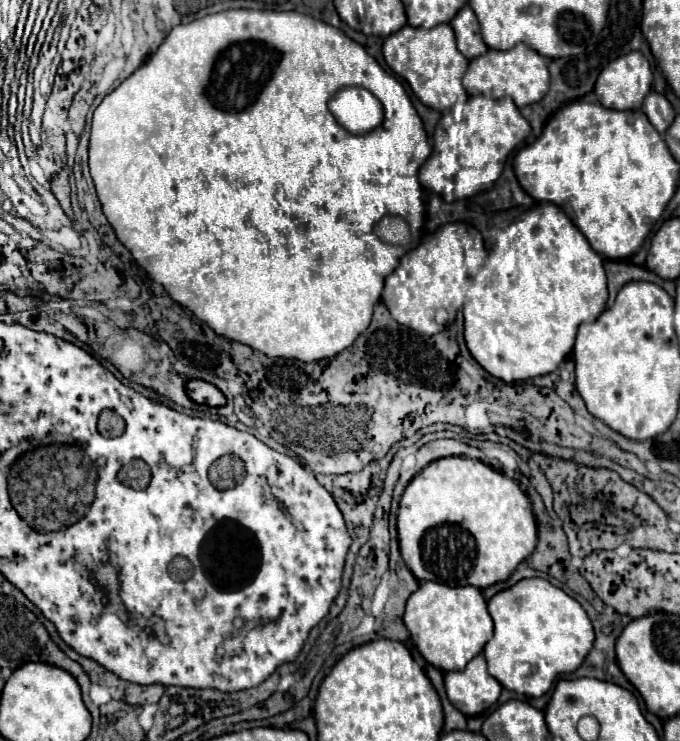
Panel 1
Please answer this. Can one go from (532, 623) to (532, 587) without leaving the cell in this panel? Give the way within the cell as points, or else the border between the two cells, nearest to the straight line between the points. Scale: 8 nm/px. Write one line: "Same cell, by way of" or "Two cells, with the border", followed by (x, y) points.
Same cell, by way of (533, 612)

